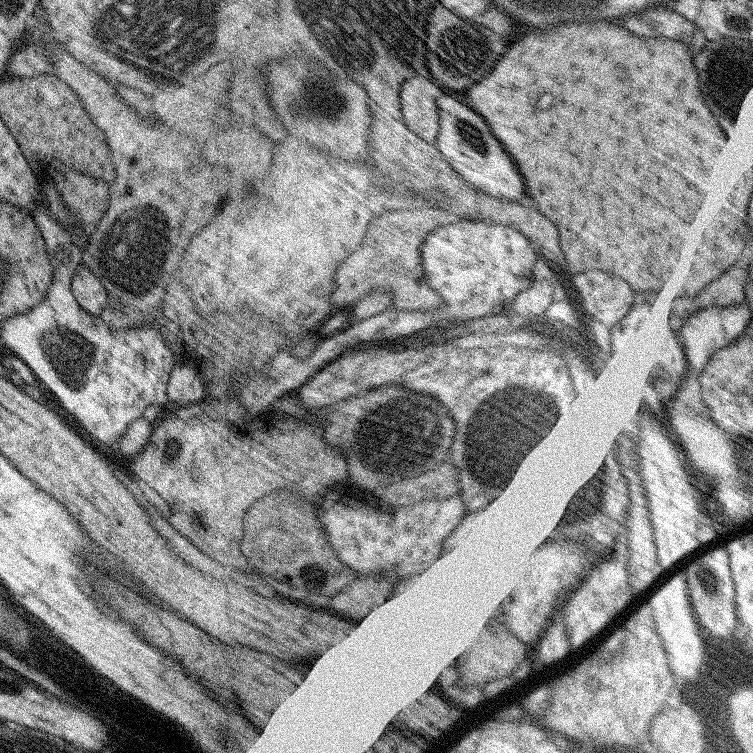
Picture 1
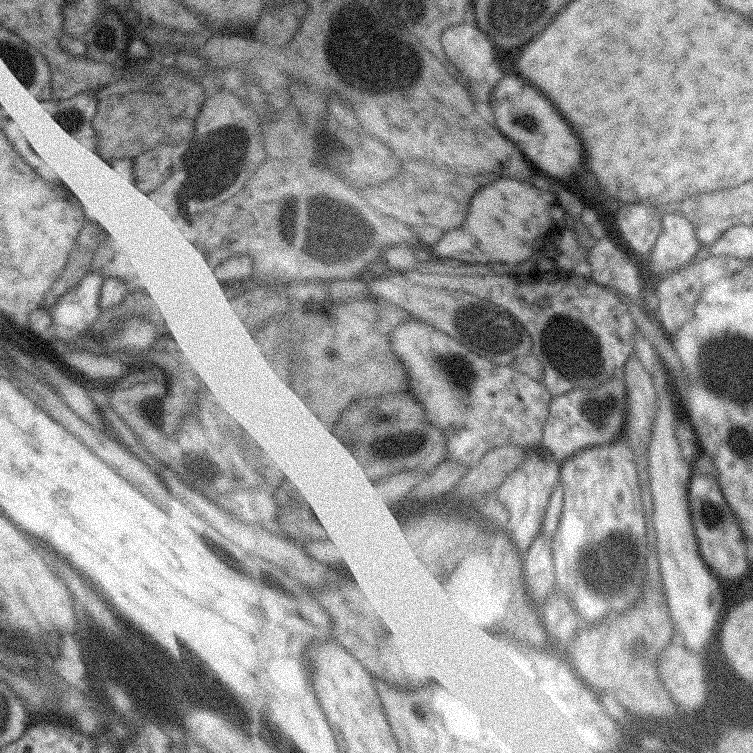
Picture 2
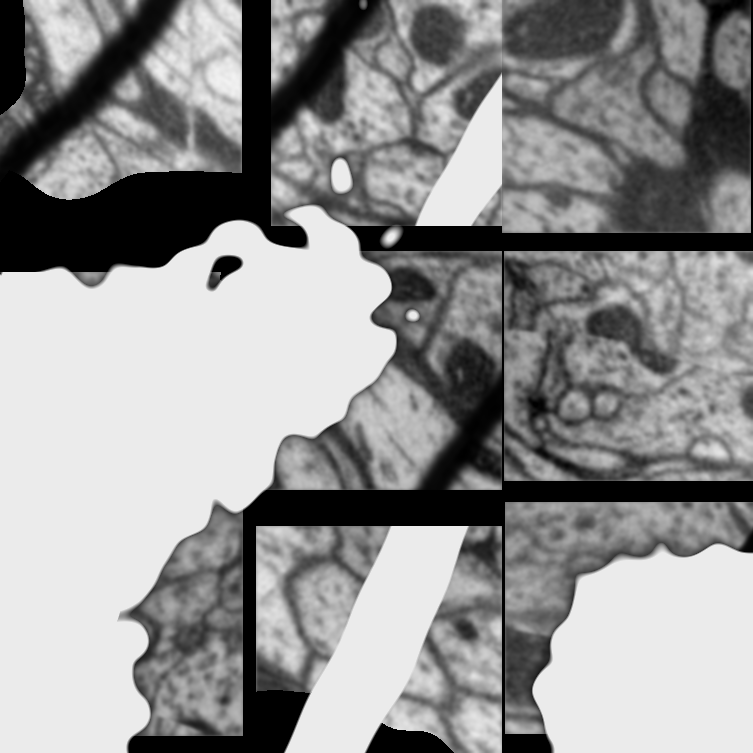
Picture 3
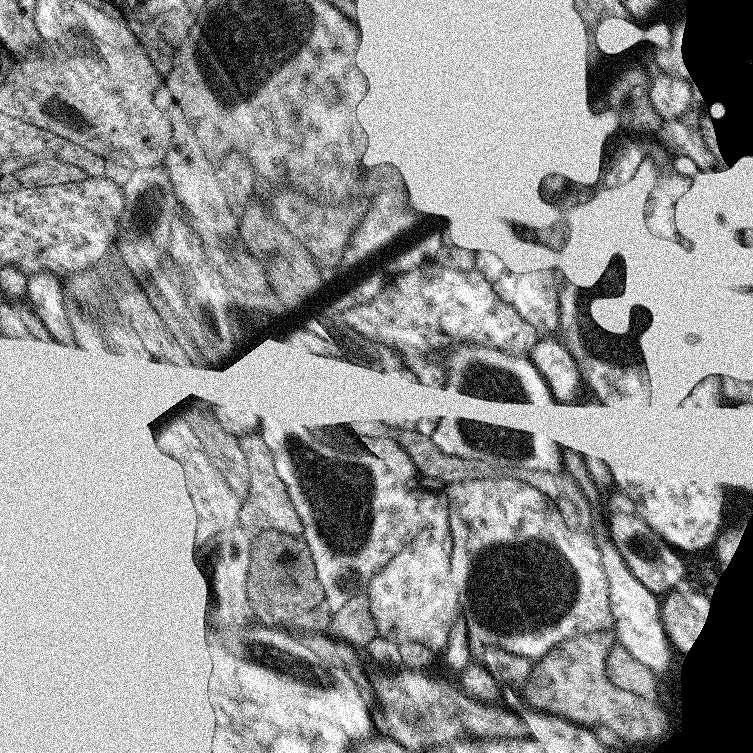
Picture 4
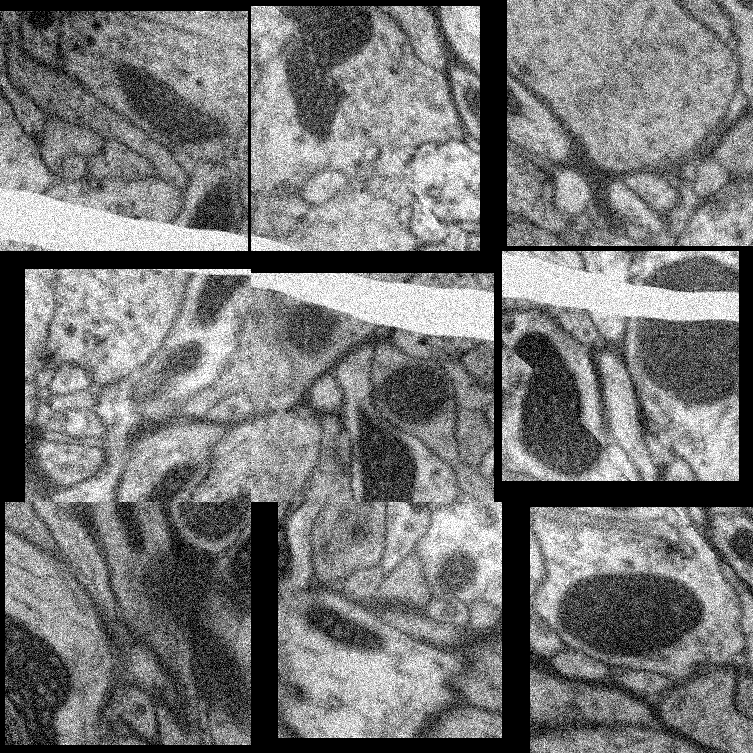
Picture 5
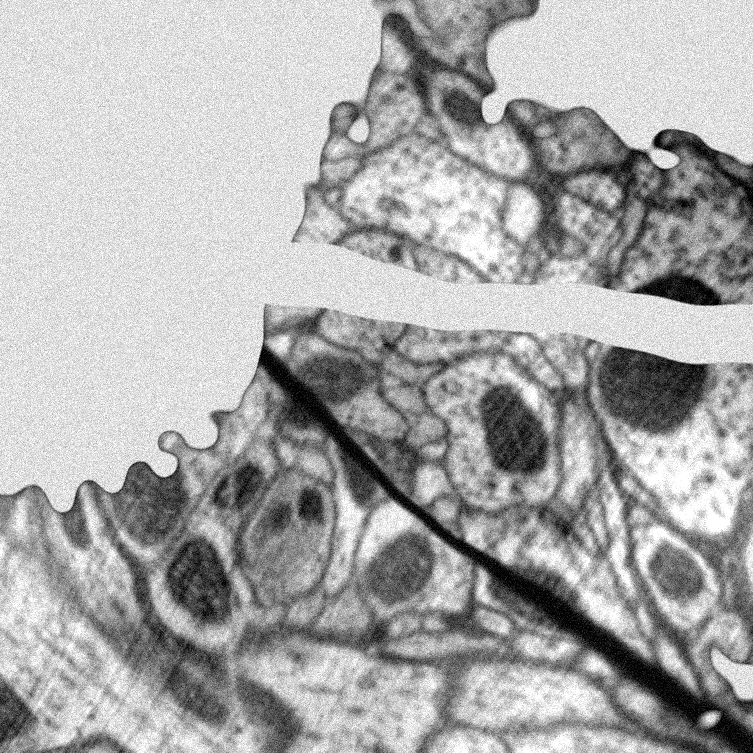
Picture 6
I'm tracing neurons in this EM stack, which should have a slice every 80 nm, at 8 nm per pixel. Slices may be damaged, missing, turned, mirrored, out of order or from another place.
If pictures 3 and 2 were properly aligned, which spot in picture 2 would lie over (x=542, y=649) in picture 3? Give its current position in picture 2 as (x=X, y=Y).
(x=349, y=218)

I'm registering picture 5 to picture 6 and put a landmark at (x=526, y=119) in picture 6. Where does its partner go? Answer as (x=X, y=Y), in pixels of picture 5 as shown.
(x=578, y=123)

